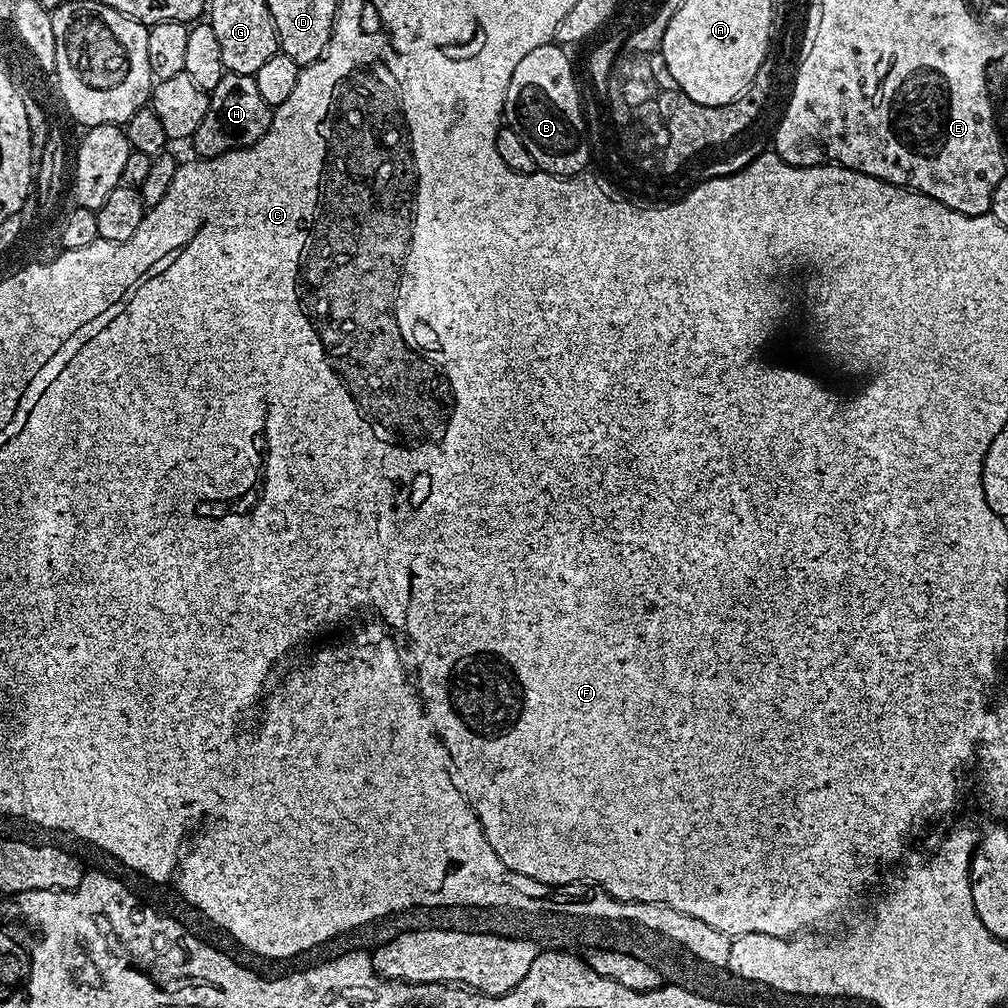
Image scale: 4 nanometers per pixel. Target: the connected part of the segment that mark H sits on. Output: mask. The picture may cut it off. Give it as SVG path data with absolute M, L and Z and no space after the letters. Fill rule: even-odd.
M225 71L224 77L214 86L208 98L206 118L202 126L190 137L190 145L197 157L220 156L223 152L234 152L238 148L248 148L266 134L272 121L274 109L262 99L255 76Z

